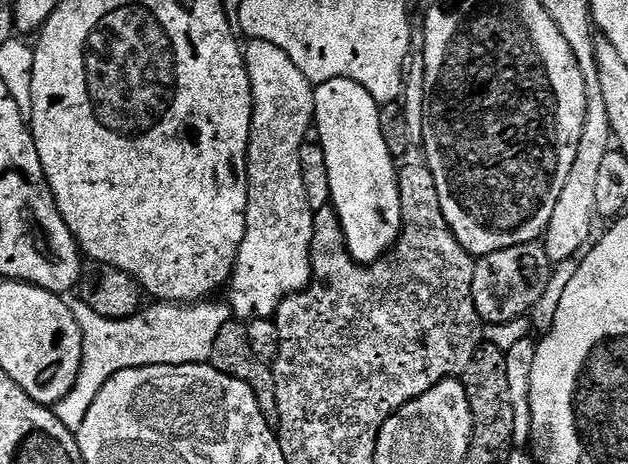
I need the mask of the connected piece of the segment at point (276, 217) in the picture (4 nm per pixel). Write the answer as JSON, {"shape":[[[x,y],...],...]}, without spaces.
{"shape":[[[249,40],[244,45],[245,69],[249,75],[249,94],[251,97],[251,119],[249,121],[249,149],[245,165],[249,179],[249,197],[247,198],[247,214],[245,215],[245,237],[239,246],[237,264],[233,267],[233,275],[227,285],[227,303],[232,315],[238,321],[250,322],[257,319],[276,317],[277,308],[289,296],[295,296],[309,287],[313,279],[309,251],[313,237],[313,214],[307,202],[307,190],[303,190],[303,170],[299,162],[301,147],[307,142],[308,134],[315,124],[313,111],[314,85],[287,58],[279,46],[271,46],[271,42]]]}

